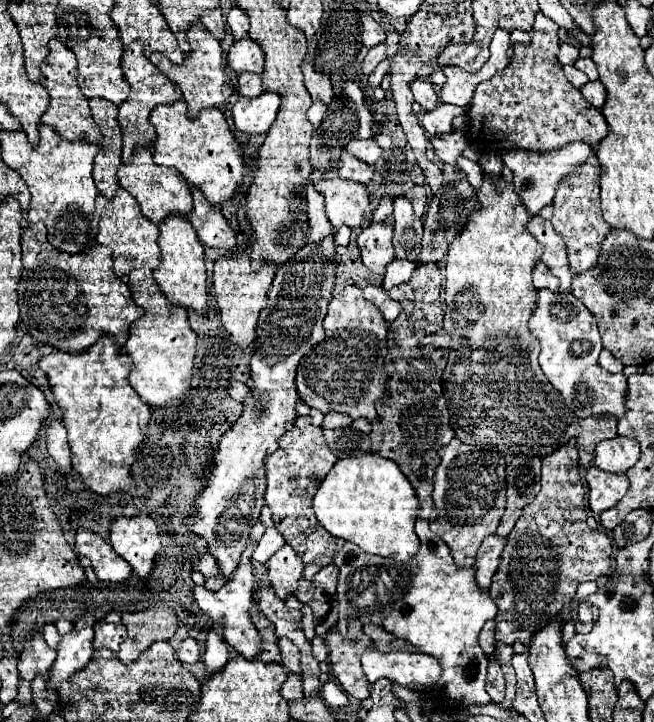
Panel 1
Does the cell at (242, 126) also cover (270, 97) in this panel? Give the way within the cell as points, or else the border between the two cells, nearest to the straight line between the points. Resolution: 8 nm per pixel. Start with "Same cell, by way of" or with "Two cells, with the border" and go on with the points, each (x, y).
Same cell, by way of (255, 113)

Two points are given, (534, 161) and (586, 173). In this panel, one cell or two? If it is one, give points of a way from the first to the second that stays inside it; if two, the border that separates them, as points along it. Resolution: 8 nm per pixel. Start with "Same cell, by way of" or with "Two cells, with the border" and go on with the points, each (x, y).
Two cells, with the border (557, 187), (560, 179), (563, 179), (563, 176), (567, 175), (568, 171), (572, 171), (574, 167), (580, 166), (580, 163), (585, 162), (590, 154)

